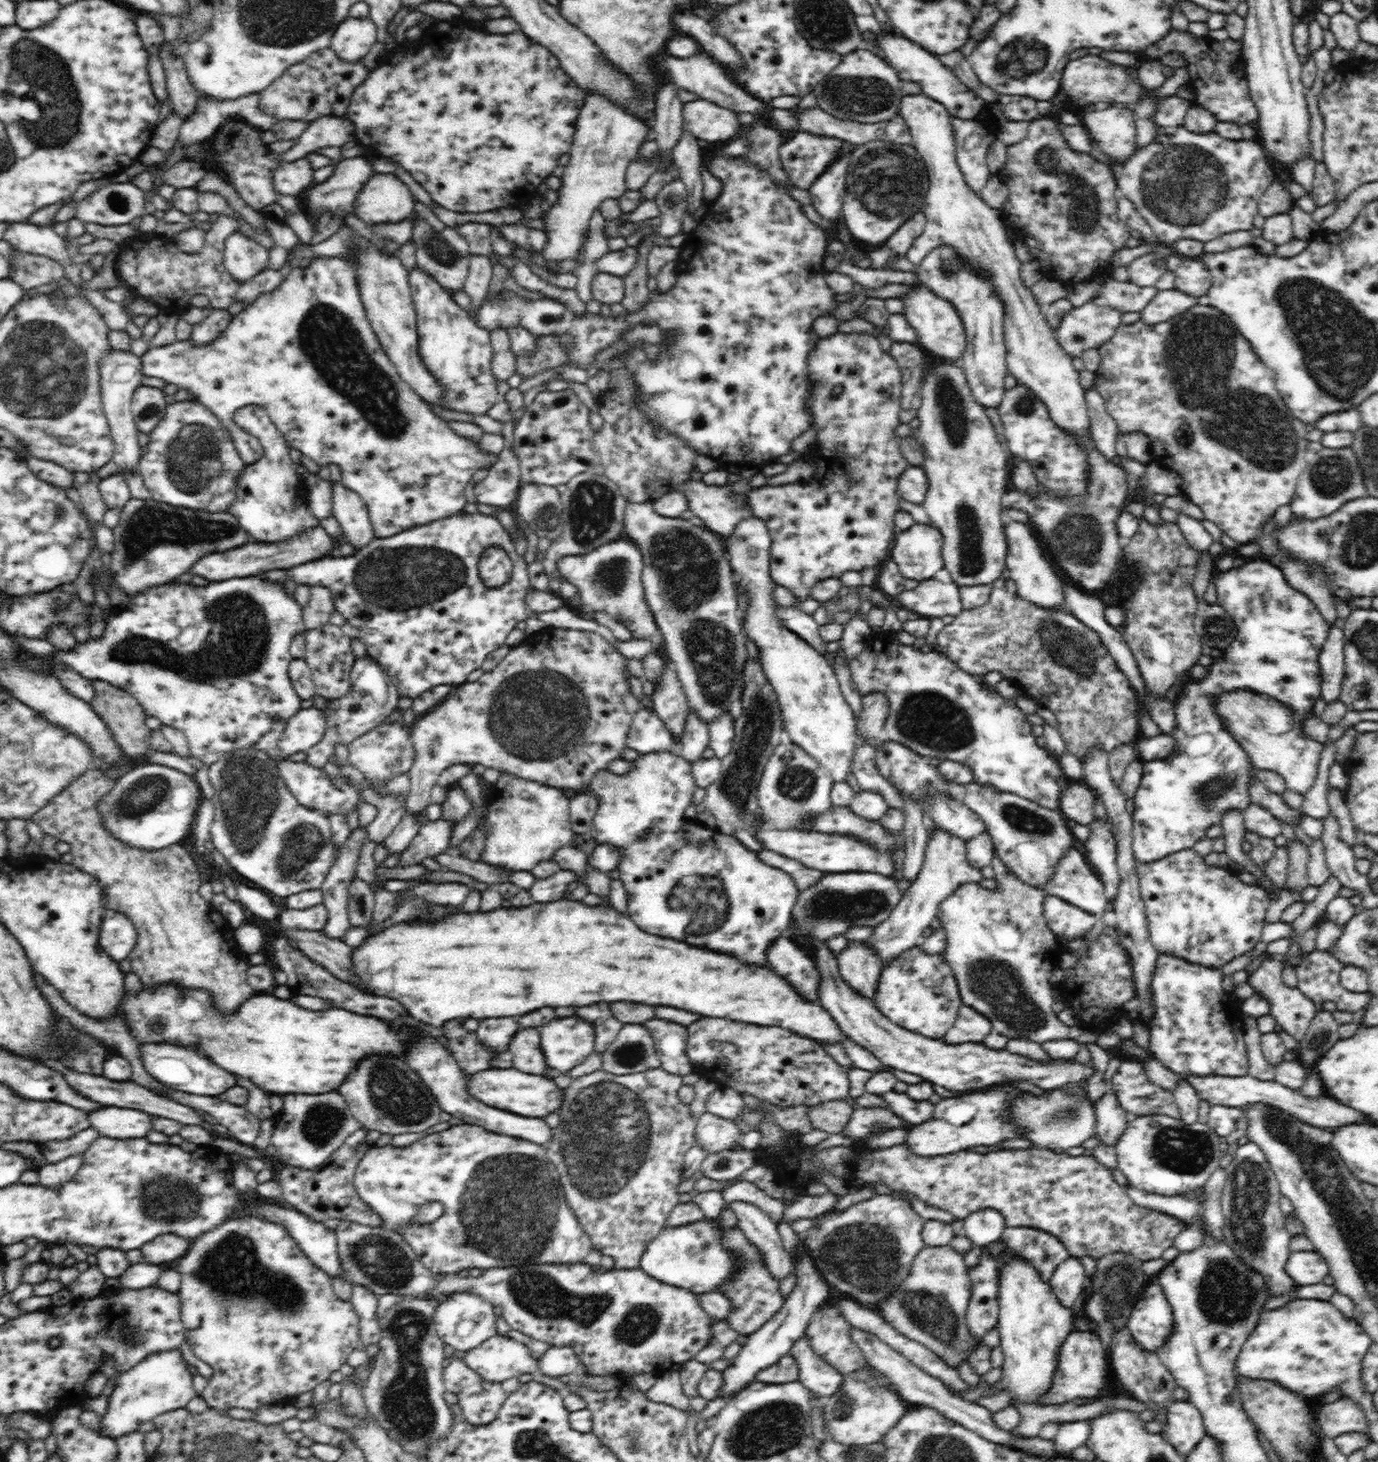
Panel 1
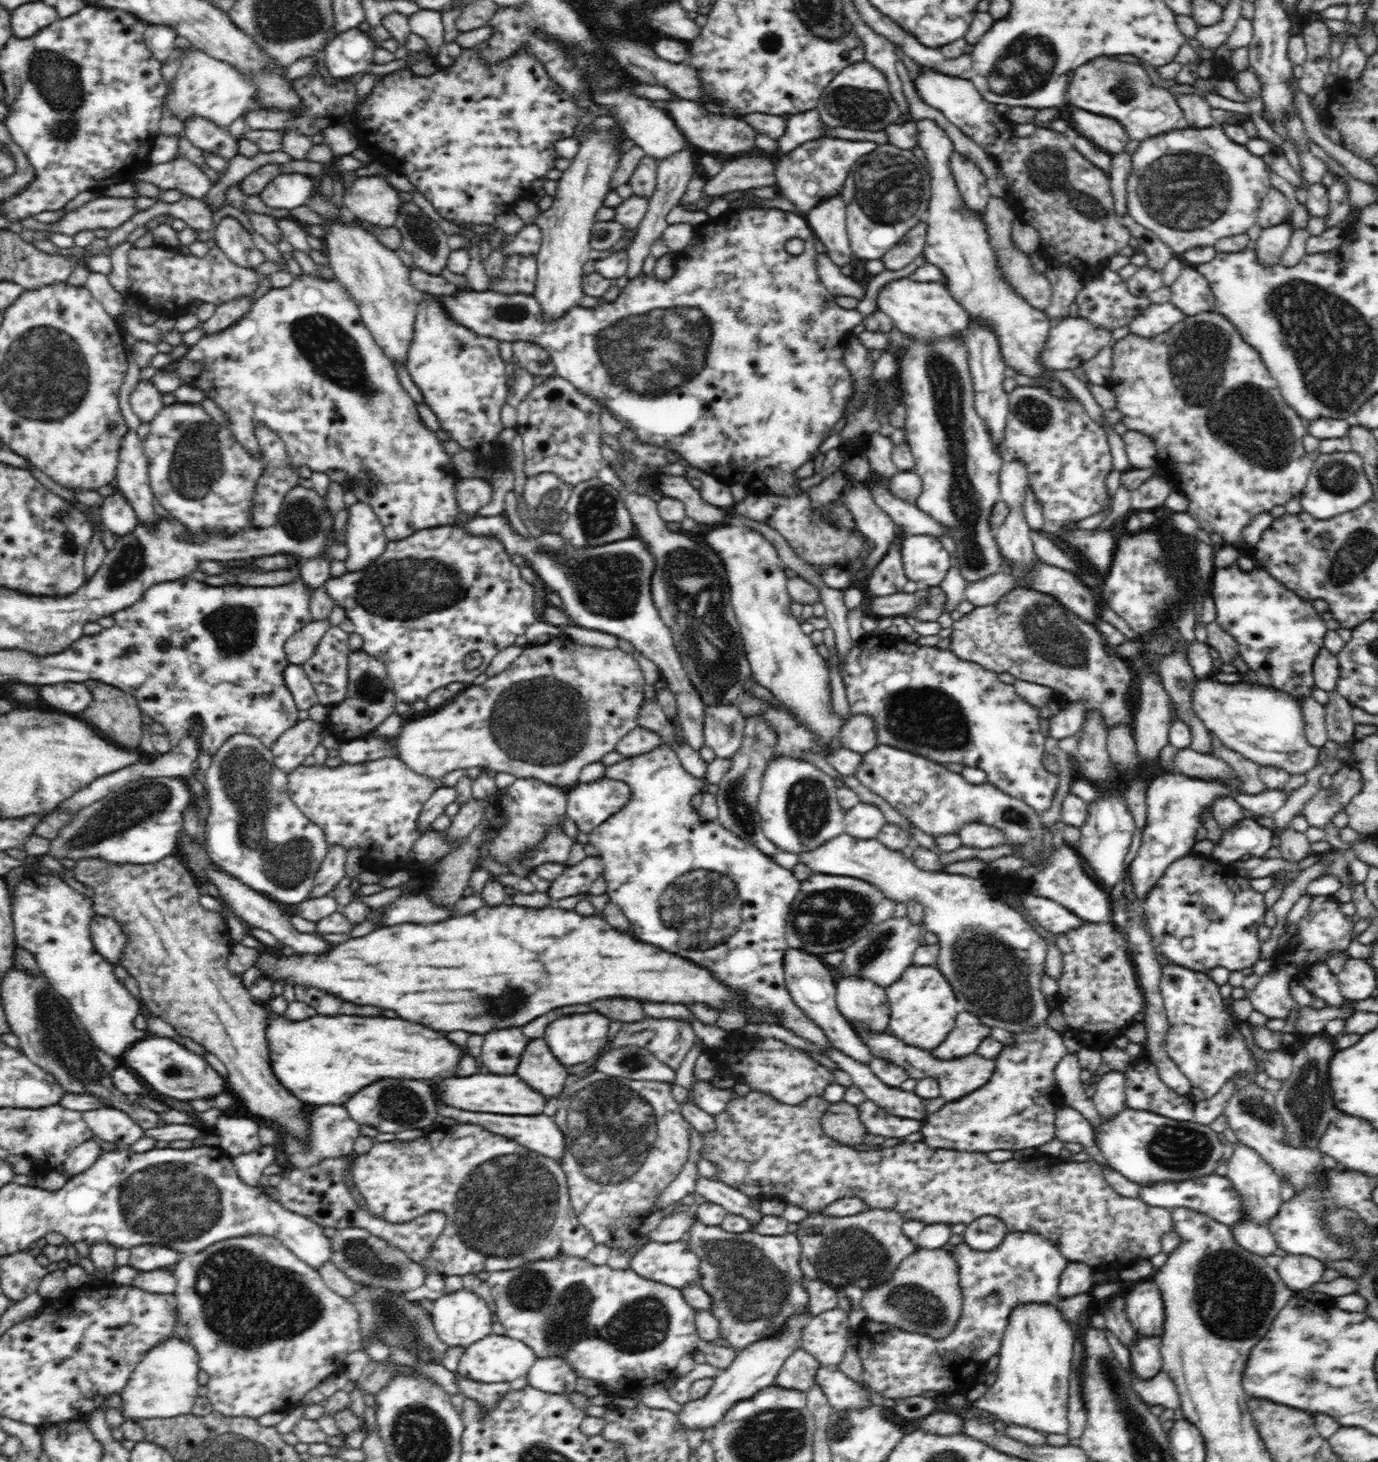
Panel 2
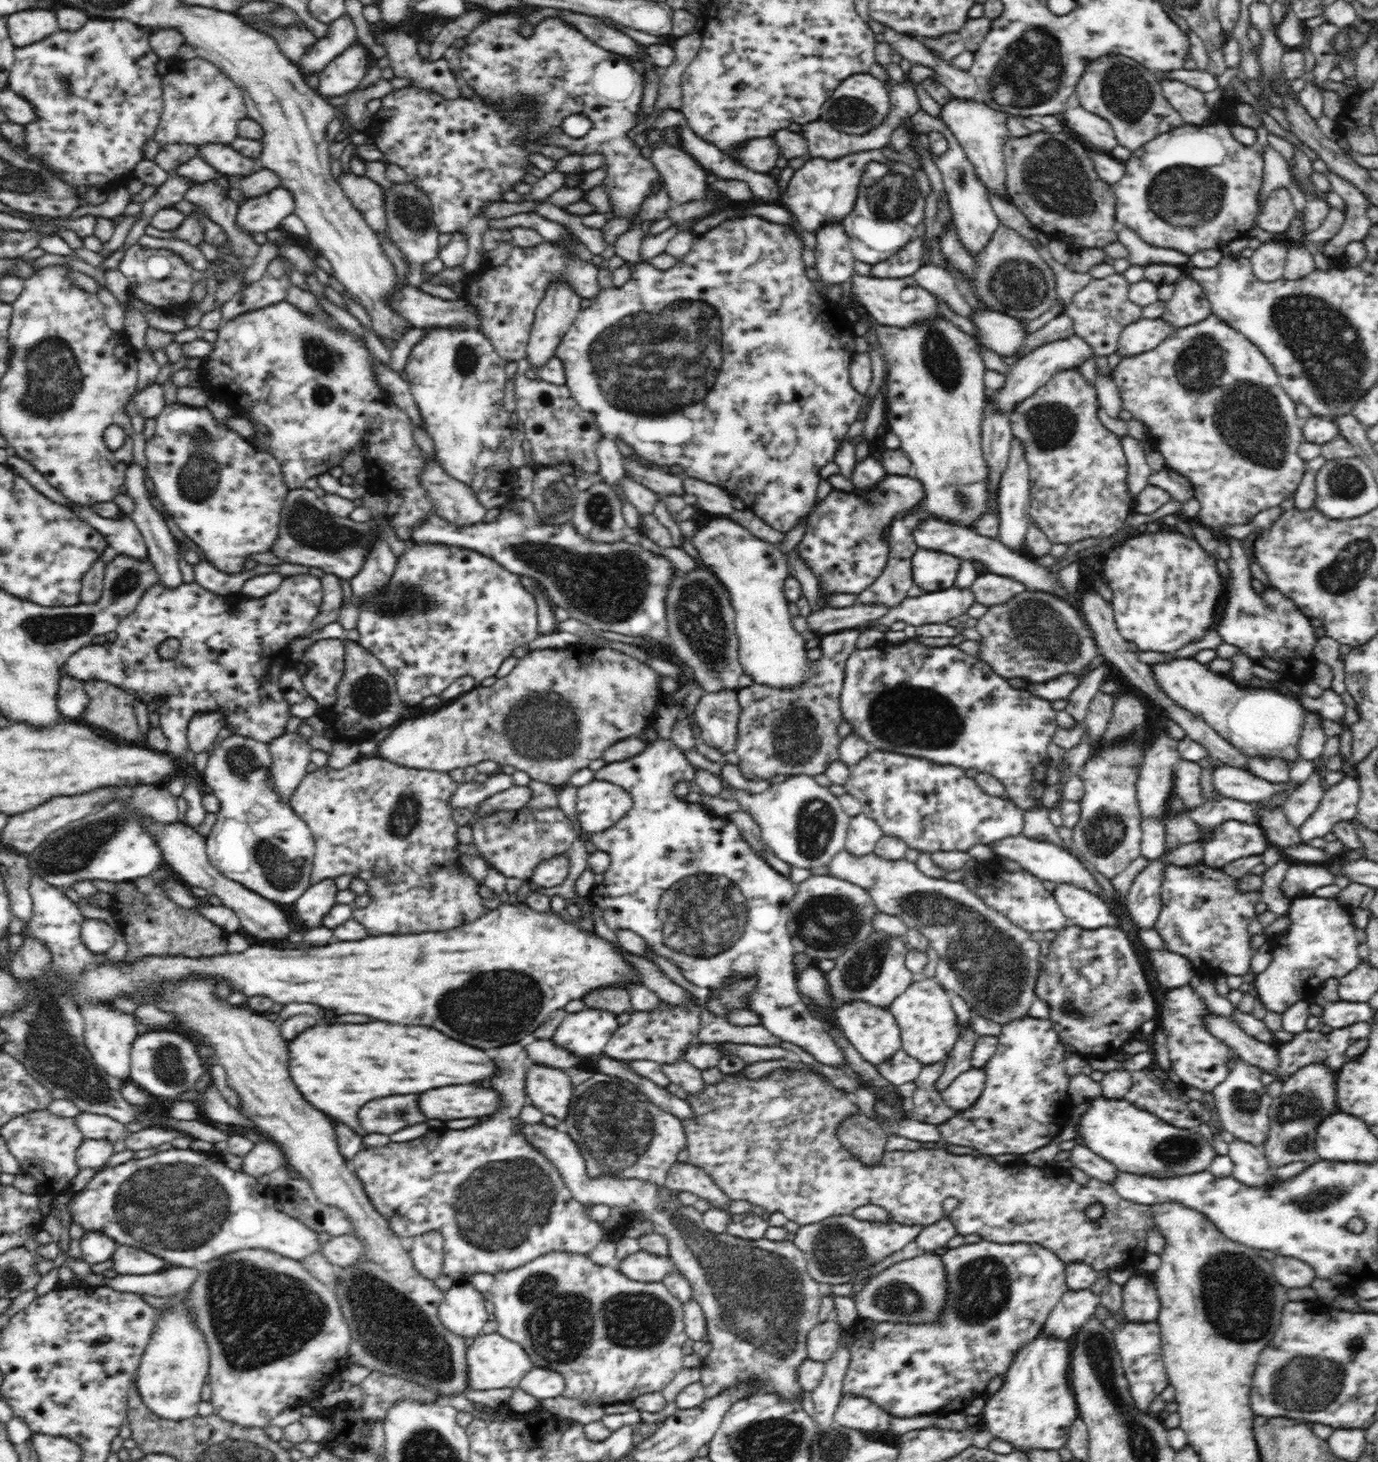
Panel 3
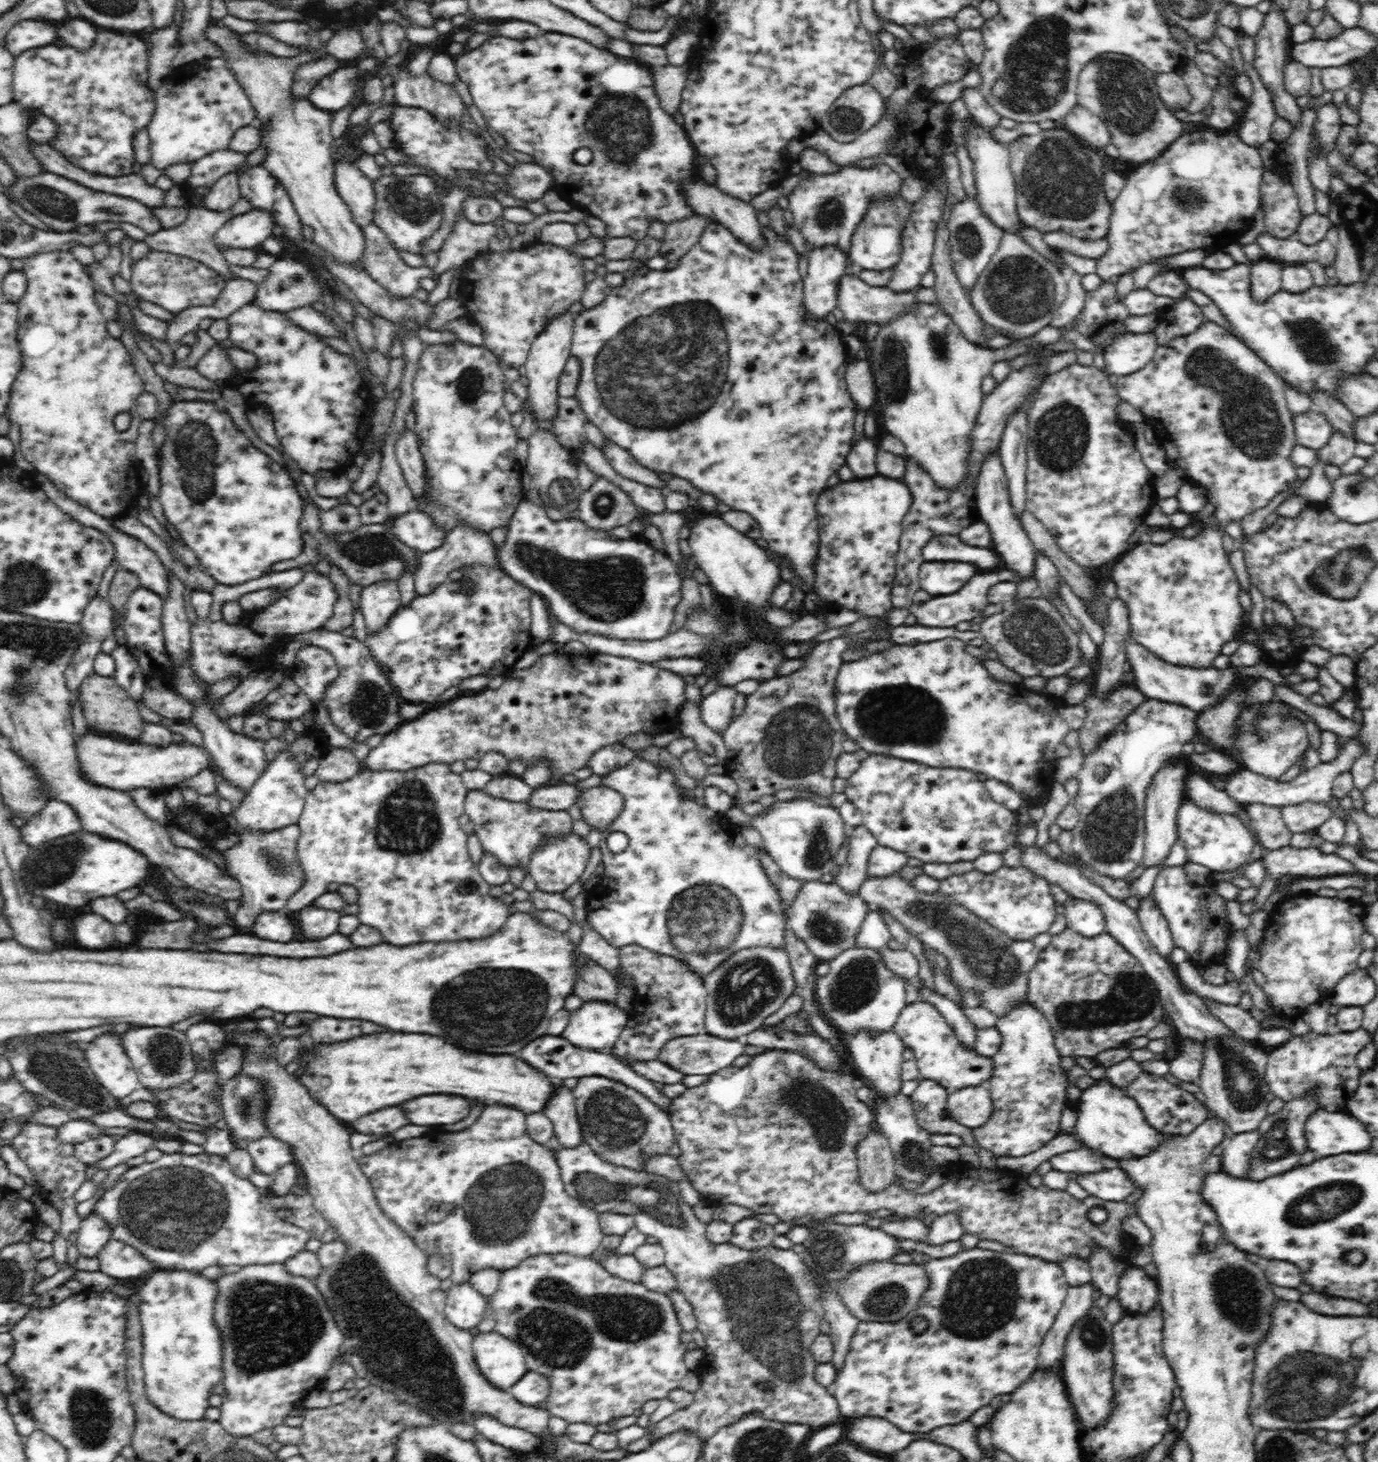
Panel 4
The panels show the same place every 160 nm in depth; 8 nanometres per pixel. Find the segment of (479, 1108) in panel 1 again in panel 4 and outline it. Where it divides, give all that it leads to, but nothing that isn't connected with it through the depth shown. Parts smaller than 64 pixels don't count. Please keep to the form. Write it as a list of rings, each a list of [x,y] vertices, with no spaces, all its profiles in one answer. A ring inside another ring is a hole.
[[[586,1143],[574,1149],[562,1147],[554,1154],[566,1192],[571,1197],[581,1200],[598,1214],[632,1215],[638,1231],[658,1238],[658,1244],[665,1250],[664,1265],[674,1275],[677,1290],[693,1308],[697,1329],[706,1341],[704,1358],[696,1368],[701,1384],[693,1394],[692,1404],[676,1409],[670,1416],[648,1428],[652,1436],[649,1444],[678,1430],[693,1432],[705,1444],[720,1428],[738,1422],[742,1416],[753,1411],[766,1420],[805,1424],[814,1432],[827,1425],[843,1423],[836,1397],[825,1386],[814,1381],[817,1363],[810,1348],[820,1334],[825,1310],[819,1297],[817,1278],[809,1273],[800,1254],[792,1249],[776,1248],[773,1244],[758,1250],[744,1250],[731,1242],[712,1244],[705,1233],[706,1225],[696,1218],[692,1207],[684,1201],[676,1181],[605,1162]]]

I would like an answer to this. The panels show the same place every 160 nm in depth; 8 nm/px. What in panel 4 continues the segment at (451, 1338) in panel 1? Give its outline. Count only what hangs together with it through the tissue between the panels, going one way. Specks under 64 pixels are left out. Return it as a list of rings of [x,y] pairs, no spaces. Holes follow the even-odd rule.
[[[469,1282],[453,1284],[447,1291],[446,1318],[467,1331],[489,1315],[489,1303]]]

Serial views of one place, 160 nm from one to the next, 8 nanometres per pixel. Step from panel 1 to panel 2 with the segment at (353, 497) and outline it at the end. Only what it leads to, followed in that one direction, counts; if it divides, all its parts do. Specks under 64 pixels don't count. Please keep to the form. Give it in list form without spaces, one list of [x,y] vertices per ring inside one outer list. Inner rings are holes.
[[[358,501],[348,508],[344,542],[348,547],[347,570],[364,570],[386,550],[389,540],[380,519],[368,503]]]

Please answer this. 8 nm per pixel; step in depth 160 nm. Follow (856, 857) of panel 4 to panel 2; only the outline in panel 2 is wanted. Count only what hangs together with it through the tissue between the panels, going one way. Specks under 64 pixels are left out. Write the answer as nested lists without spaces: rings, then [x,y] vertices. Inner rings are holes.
[[[858,802],[854,808],[845,811],[844,814],[845,833],[858,840],[872,840],[877,838],[878,833],[886,818],[876,805]]]

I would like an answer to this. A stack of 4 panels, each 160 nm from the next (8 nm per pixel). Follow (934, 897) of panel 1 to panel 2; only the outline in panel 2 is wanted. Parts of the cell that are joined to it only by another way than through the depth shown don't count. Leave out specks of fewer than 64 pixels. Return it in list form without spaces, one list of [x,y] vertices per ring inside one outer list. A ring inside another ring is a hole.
[[[907,916],[884,920],[874,927],[860,940],[853,942],[846,950],[843,950],[844,959],[839,965],[837,973],[841,972],[846,978],[867,978],[870,982],[888,988],[892,982],[896,982],[904,970],[912,965],[913,954],[923,944],[923,921],[921,925],[912,925]]]

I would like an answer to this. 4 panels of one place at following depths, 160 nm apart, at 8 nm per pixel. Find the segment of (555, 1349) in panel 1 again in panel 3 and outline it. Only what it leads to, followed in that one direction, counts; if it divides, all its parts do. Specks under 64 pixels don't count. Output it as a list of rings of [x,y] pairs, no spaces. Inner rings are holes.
[[[534,1367],[519,1382],[519,1388],[537,1400],[556,1398],[565,1389],[564,1377],[548,1368]]]

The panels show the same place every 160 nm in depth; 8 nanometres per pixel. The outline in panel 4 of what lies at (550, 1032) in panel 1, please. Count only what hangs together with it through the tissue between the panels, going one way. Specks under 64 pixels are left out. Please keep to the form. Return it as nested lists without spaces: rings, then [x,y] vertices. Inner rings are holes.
[[[586,1002],[572,1012],[568,1028],[562,1032],[574,1046],[590,1050],[602,1050],[616,1044],[618,1036],[626,1028],[630,1013],[610,1002]]]

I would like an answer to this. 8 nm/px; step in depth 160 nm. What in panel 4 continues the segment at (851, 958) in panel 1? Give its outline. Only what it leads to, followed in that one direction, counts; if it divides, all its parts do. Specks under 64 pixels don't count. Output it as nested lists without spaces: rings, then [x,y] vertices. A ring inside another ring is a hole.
[[[893,1028],[890,1032],[858,1030],[858,1034],[850,1036],[846,1045],[852,1060],[854,1060],[854,1068],[858,1070],[858,1075],[877,1095],[894,1097],[901,1092],[903,1081],[900,1068],[904,1058],[908,1056],[908,1050]]]

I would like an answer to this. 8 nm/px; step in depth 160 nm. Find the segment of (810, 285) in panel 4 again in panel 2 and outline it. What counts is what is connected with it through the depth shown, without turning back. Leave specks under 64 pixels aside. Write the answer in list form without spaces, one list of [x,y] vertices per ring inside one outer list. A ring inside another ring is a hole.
[[[841,195],[825,199],[806,217],[812,232],[823,242],[830,260],[838,267],[853,266],[853,253],[847,235],[846,203]]]

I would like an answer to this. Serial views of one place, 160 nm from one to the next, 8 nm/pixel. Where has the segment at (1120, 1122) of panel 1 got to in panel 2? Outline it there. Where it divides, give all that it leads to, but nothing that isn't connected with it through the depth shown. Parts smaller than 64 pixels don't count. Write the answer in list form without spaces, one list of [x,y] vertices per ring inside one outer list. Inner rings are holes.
[[[1110,1071],[1097,1082],[1096,1094],[1092,1098],[1102,1120],[1116,1116],[1126,1110],[1126,1081],[1123,1072]]]

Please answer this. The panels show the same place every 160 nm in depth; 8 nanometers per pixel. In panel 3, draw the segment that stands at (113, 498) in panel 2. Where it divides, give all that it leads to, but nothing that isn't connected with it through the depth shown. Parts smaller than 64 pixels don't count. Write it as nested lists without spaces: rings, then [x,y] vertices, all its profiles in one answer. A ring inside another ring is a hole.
[[[74,505],[70,509],[102,534],[117,555],[129,556],[136,560],[149,558],[144,537],[130,514],[122,511],[120,518],[106,518],[98,515],[92,508],[83,505]]]

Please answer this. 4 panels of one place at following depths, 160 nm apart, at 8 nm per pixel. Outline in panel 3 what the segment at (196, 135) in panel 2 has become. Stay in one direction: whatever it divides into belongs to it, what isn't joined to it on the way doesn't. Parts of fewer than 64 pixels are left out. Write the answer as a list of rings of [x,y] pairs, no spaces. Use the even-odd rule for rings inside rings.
[[[210,144],[198,150],[199,156],[222,175],[246,177],[257,172],[255,162],[234,151],[231,145]]]

